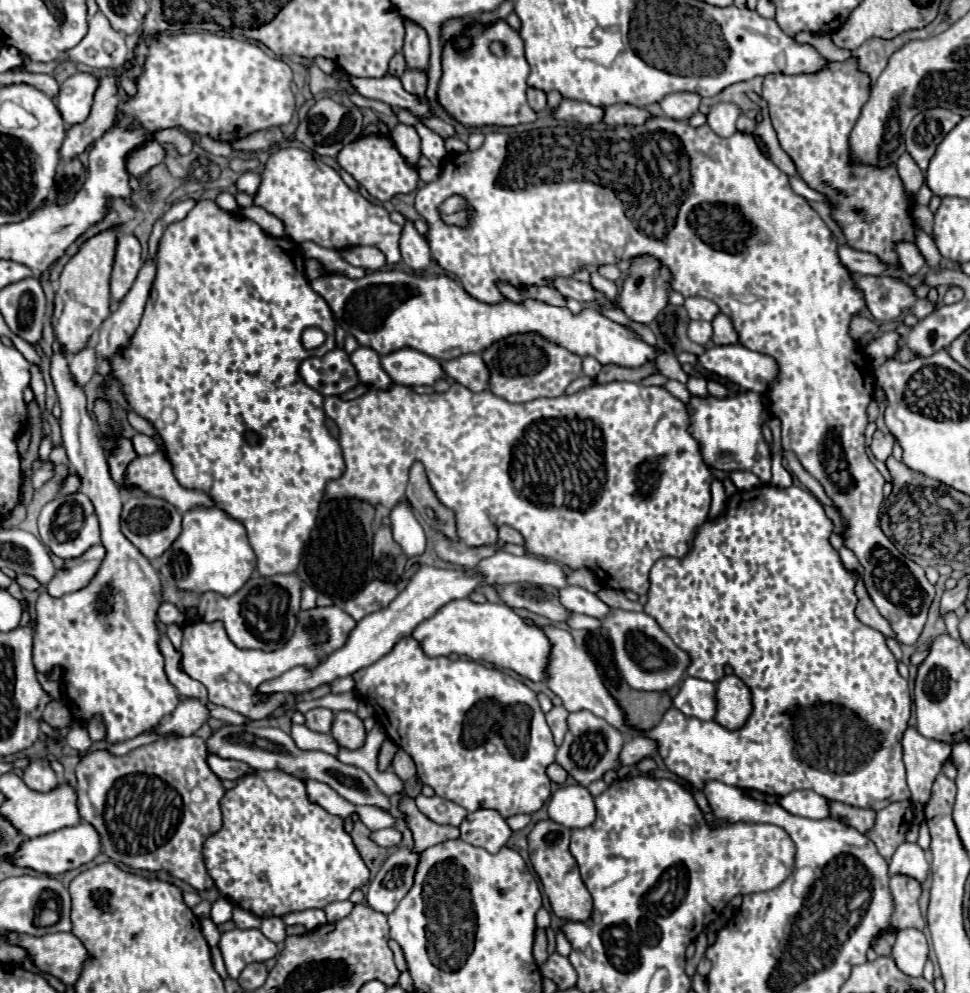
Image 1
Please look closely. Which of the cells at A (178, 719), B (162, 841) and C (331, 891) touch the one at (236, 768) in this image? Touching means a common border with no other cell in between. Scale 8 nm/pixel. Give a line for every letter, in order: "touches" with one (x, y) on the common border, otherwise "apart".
A: apart
B: touches (211, 769)
C: touches (243, 775)

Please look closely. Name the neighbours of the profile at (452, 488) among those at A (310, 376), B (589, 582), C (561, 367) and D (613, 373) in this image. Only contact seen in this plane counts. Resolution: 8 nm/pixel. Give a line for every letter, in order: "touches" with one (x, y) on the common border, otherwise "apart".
A: touches (332, 394)
B: touches (583, 567)
C: touches (525, 401)
D: touches (618, 380)

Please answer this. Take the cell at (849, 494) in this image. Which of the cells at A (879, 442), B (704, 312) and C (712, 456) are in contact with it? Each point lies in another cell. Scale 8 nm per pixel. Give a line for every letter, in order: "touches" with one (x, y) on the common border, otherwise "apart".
A: touches (869, 453)
B: touches (705, 298)
C: touches (767, 405)

